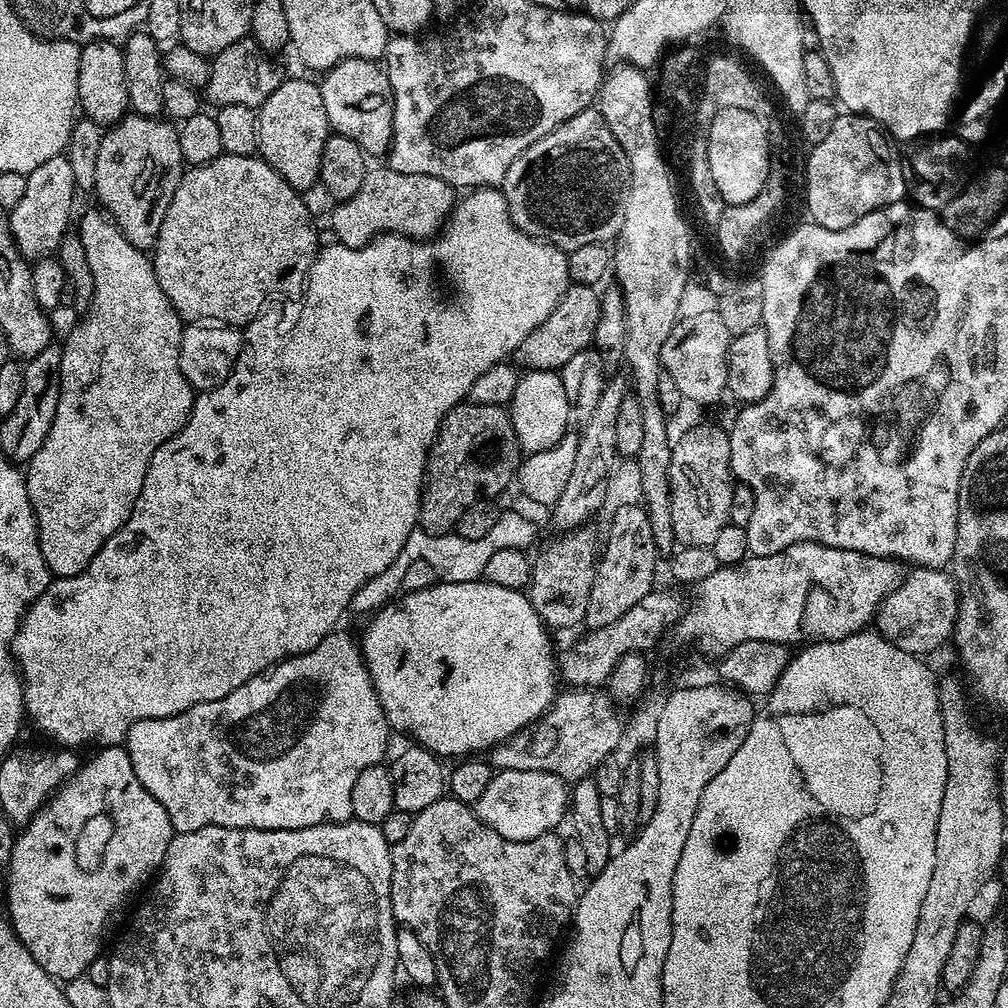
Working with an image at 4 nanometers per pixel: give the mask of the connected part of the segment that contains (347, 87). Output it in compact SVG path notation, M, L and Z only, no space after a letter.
M346 58L323 76L319 86L329 129L337 136L350 138L350 142L358 142L365 157L387 157L394 130L394 98L387 71L375 60Z

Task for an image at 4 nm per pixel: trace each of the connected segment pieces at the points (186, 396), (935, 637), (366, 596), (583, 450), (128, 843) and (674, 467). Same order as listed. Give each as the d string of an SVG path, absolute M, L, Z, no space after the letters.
M103 211L88 212L80 220L80 248L84 251L84 264L92 275L92 305L81 324L72 328L72 333L62 340L62 394L58 394L58 410L54 410L54 422L50 426L50 434L46 434L46 442L42 442L42 450L34 454L34 458L26 464L26 490L30 494L30 506L36 515L38 542L42 550L42 558L46 562L49 573L53 577L76 576L104 548L105 542L128 521L134 510L134 502L138 502L138 494L142 490L142 482L146 478L146 470L150 466L150 458L154 458L154 450L162 446L190 418L190 410L194 399L194 389L180 369L180 343L184 333L184 324L180 315L174 310L170 298L162 294L162 286L158 286L158 278L154 274L149 253L138 250L118 230L118 226Z
M916 568L913 576L905 575L894 591L880 604L874 617L875 631L898 646L899 652L909 652L914 658L927 657L927 652L951 641L956 628L960 592L951 571L938 568Z
M508 510L501 511L498 522L494 522L494 526L490 529L490 534L473 540L467 540L455 534L431 536L429 532L425 532L423 528L417 526L410 534L410 538L406 538L406 546L398 554L398 558L394 558L394 562L390 566L386 566L386 570L382 570L382 574L367 580L358 590L358 594L354 594L351 611L372 614L389 603L401 591L402 574L406 574L409 560L430 562L430 566L434 566L436 571L437 581L445 584L470 582L483 577L486 562L496 551L510 550L511 548L528 550L531 549L530 546L535 540L536 528L532 525L531 518L523 516L520 512L508 512Z
M616 376L608 385L599 389L594 412L579 429L576 436L578 454L574 454L574 471L570 473L570 479L562 490L562 498L558 498L558 502L550 508L552 524L557 528L557 533L563 534L587 525L588 519L608 500L608 483L612 480L612 471L616 468L616 460L618 461L618 410L621 409L624 399L630 395L629 381L625 377L624 380Z
M104 746L97 752L100 752L97 756L85 759L75 774L19 829L14 854L6 866L6 915L34 962L57 982L87 973L90 962L101 955L100 943L108 919L135 888L143 889L159 873L174 835L162 802L138 782L127 747Z
M692 428L672 444L670 458L670 522L674 522L676 543L680 546L710 548L718 530L730 523L730 498L734 477L730 466L730 442L727 431L703 432Z

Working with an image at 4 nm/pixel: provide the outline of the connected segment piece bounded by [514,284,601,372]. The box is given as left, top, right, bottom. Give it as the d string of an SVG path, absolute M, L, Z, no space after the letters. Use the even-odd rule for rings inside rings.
M572 284L556 303L555 310L518 346L514 360L521 369L530 372L556 372L575 355L587 353L593 347L595 328L599 326L601 293L590 284Z

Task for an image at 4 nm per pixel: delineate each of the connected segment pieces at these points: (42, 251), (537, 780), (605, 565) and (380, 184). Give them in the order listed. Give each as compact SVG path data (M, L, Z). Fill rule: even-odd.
M61 154L42 162L38 170L29 172L25 178L26 190L18 204L8 212L8 225L18 250L29 262L48 258L64 240L68 232L68 219L72 216L72 199L78 195L74 182L74 170L70 170L67 155Z
M506 770L497 771L492 777L490 786L482 793L482 798L478 798L474 805L477 818L482 821L490 830L502 834L510 842L526 842L539 836L546 836L557 831L556 827L560 823L565 823L569 815L570 788L561 778L554 774L546 774L538 770Z
M640 502L618 505L612 512L612 521L608 524L608 537L605 540L603 537L602 540L602 551L598 556L594 586L590 586L590 602L586 602L584 624L589 629L605 628L618 622L618 618L622 618L622 614L626 614L634 606L644 603L646 594L654 590L655 584L652 583L656 580L656 559L658 559L658 553L654 546L654 530L650 527L648 509Z
M373 167L354 198L339 201L332 212L332 232L339 243L359 250L378 236L408 236L412 240L435 237L458 203L457 193L442 178L422 174L402 174L398 170Z

